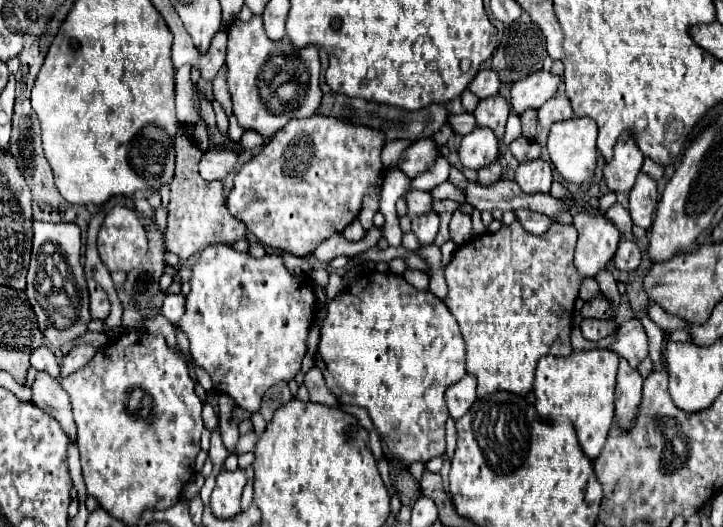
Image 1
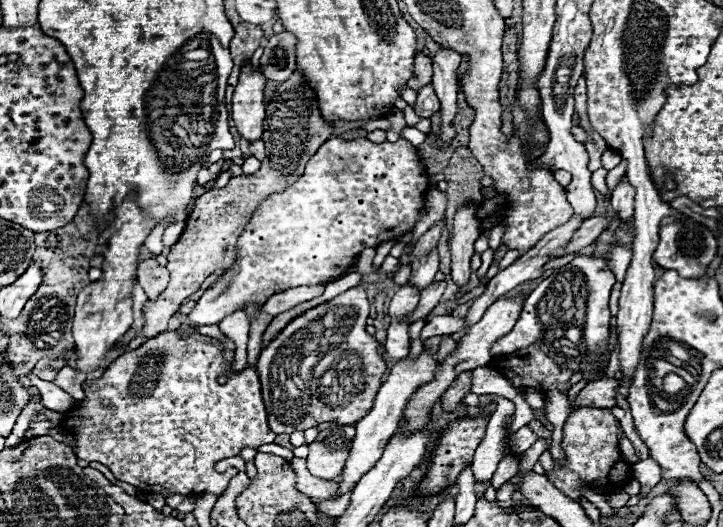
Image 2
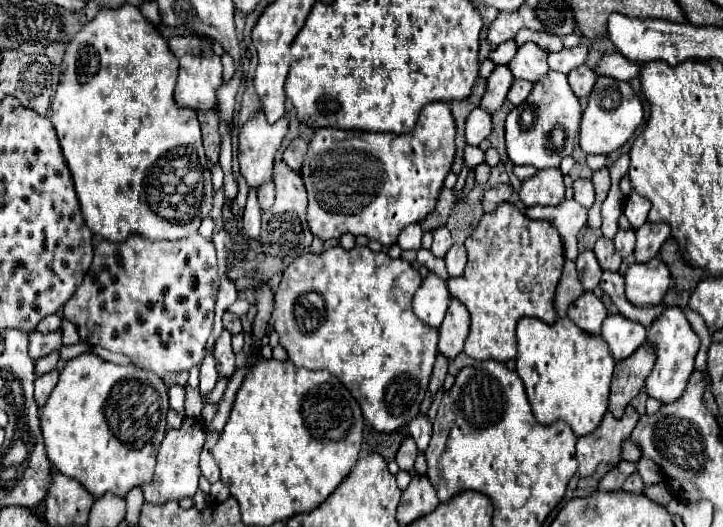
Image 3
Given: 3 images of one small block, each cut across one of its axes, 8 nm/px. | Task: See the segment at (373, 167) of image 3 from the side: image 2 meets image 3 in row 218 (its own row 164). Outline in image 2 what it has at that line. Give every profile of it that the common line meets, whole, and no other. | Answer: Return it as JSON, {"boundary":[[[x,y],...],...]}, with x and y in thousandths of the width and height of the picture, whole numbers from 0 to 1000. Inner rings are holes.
{"boundary":[[[506,262],[451,266],[440,288],[426,304],[418,338],[396,357],[393,364],[376,368],[351,402],[349,417],[340,425],[335,448],[329,452],[329,493],[302,528],[302,535],[282,554],[271,573],[260,607],[243,626],[249,638],[263,638],[274,619],[302,615],[310,600],[335,588],[340,573],[362,577],[376,558],[409,543],[454,539],[484,509],[503,471],[520,471],[526,459],[550,455],[556,444],[567,440],[581,414],[592,361],[592,330],[575,281],[564,266],[517,273]]]}

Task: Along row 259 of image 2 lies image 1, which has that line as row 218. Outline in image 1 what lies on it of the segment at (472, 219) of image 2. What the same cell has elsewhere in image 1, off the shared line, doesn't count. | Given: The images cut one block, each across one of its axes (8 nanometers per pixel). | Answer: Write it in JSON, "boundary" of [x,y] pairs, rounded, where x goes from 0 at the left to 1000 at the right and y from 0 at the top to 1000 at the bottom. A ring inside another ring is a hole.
{"boundary":[[[639,398],[628,402],[628,410],[622,417],[622,452],[631,467],[636,467],[653,452],[653,417],[650,417],[647,402],[639,402]]]}

